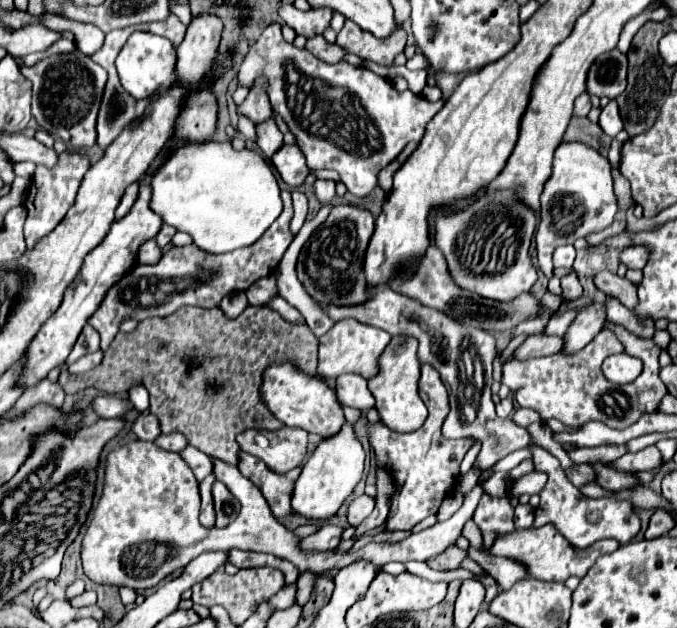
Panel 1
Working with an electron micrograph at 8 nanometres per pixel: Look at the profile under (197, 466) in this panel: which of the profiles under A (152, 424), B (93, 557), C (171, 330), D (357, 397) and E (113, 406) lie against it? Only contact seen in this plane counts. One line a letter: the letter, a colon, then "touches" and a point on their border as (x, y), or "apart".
A: apart
B: touches (189, 466)
C: touches (201, 450)
D: apart
E: apart

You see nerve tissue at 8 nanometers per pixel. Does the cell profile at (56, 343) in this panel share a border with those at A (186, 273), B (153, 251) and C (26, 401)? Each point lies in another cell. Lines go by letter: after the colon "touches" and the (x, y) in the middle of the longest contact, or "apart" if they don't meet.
A: touches (108, 291)
B: touches (141, 246)
C: touches (36, 383)

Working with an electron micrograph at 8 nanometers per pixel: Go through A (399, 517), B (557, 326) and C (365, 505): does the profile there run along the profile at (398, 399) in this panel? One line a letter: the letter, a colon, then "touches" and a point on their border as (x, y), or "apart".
A: touches (424, 404)
B: apart
C: apart

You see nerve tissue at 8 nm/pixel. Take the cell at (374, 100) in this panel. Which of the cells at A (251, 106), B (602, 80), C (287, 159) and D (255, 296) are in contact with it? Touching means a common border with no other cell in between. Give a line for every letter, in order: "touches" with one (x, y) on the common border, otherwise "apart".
A: touches (265, 92)
B: apart
C: touches (303, 155)
D: apart

